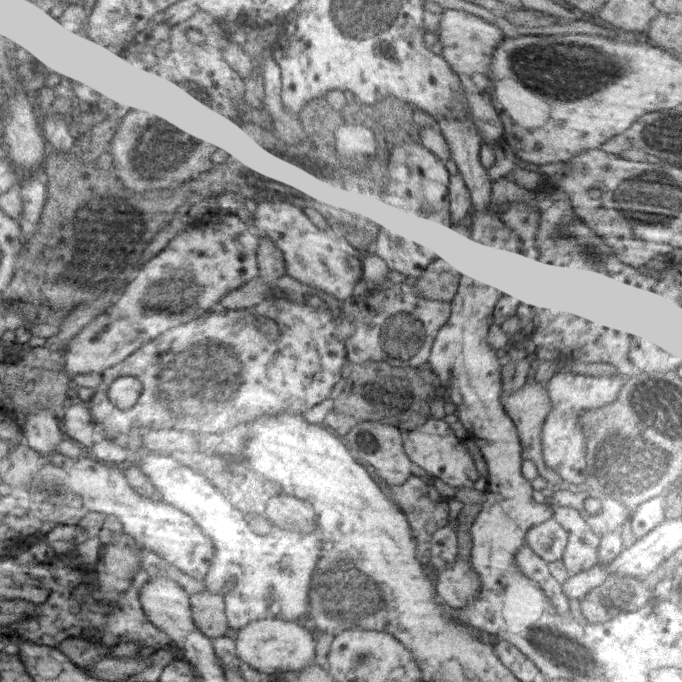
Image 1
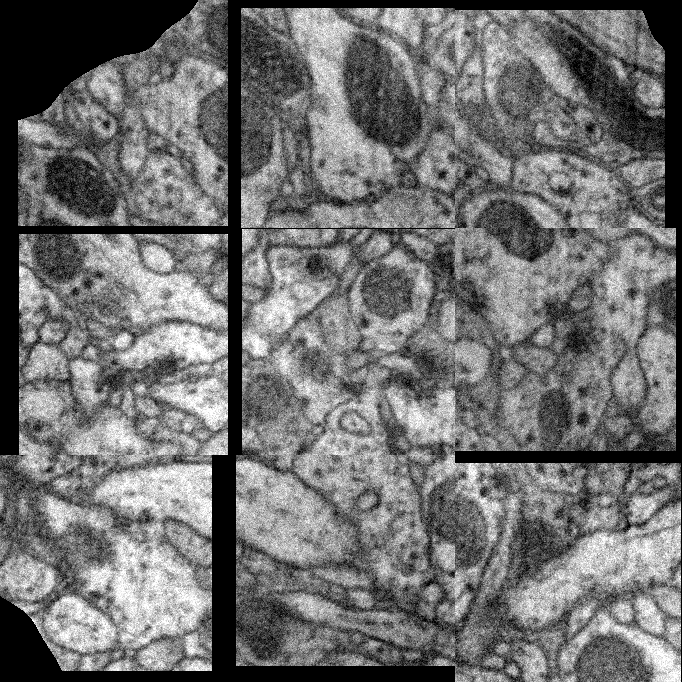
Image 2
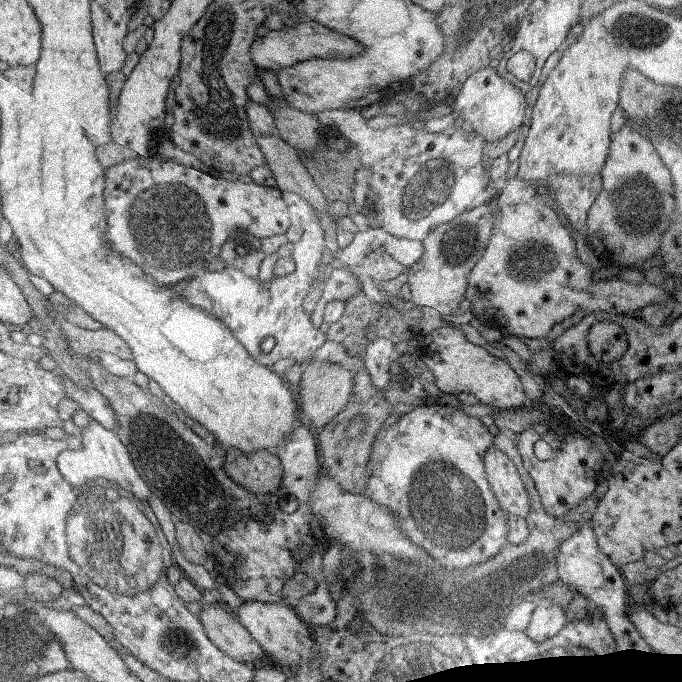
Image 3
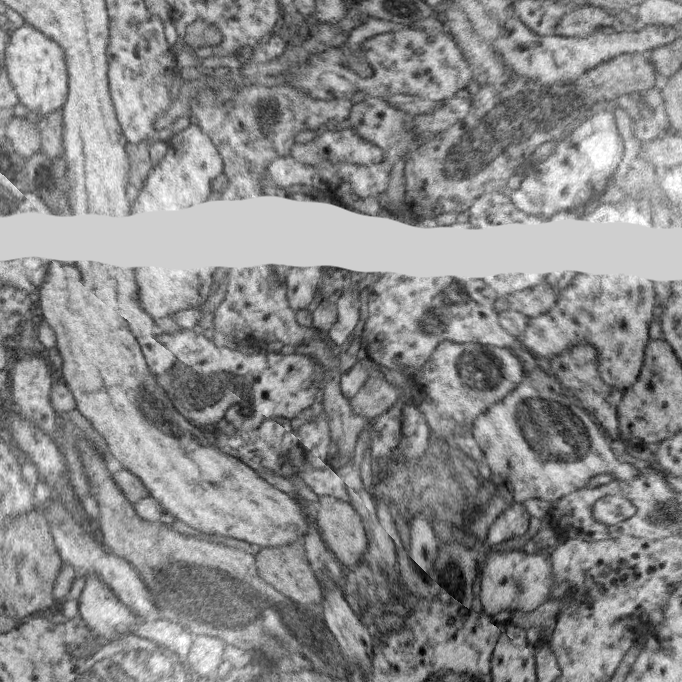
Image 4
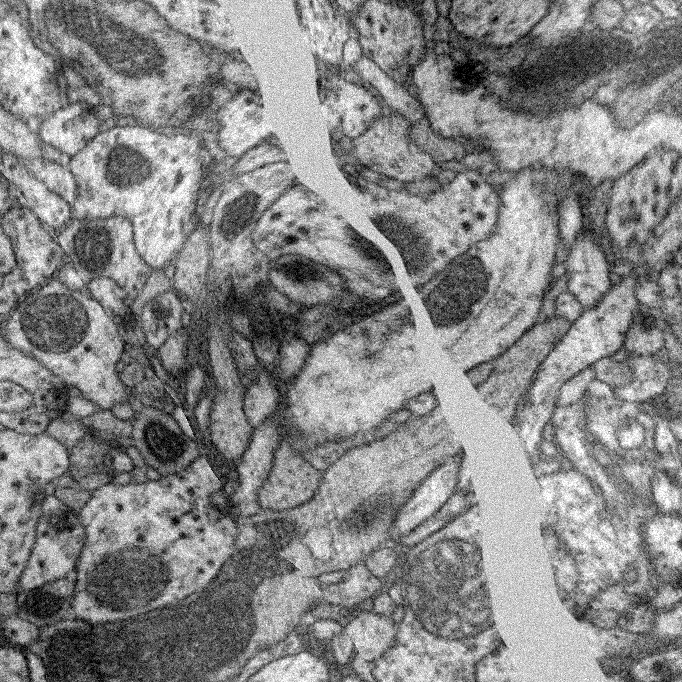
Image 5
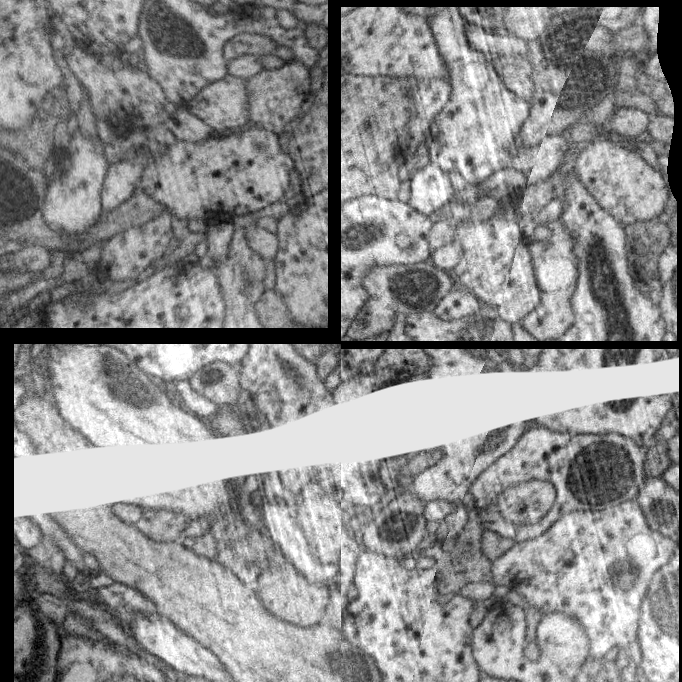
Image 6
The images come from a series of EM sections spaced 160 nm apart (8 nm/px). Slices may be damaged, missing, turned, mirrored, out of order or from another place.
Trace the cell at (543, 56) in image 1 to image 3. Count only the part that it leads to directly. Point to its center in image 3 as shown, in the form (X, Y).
(569, 121)

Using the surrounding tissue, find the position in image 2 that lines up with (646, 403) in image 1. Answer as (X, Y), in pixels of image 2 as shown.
(93, 198)

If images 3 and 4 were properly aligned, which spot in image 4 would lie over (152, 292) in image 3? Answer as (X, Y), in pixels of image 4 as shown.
(169, 429)

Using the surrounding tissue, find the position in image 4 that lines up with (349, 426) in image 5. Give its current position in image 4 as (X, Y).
(225, 520)

